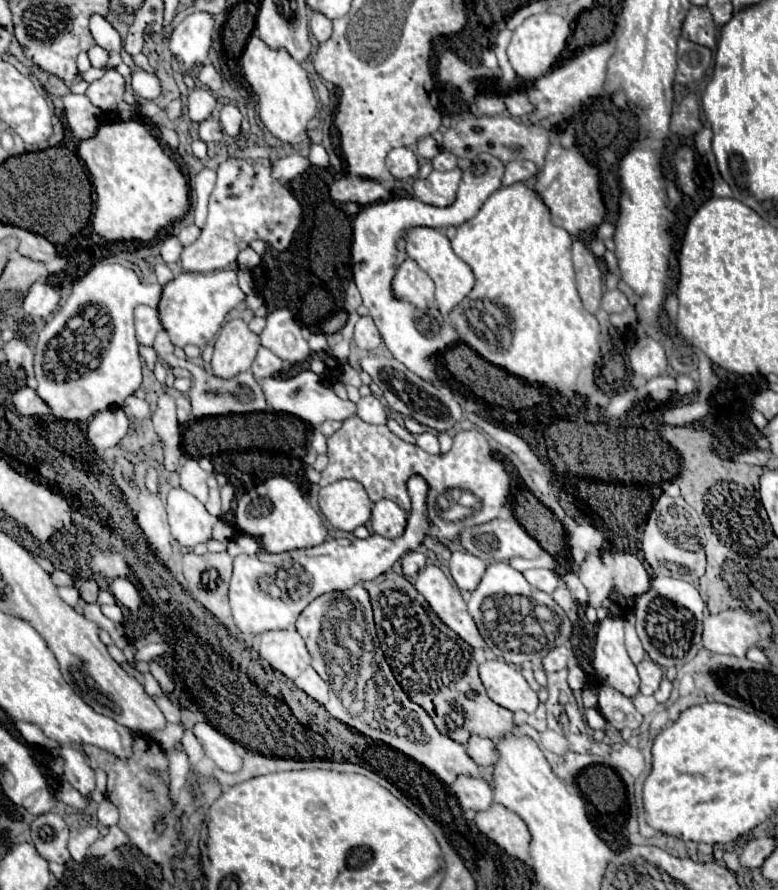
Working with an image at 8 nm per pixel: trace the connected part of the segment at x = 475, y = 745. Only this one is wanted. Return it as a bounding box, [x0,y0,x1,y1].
[467,735,497,767]

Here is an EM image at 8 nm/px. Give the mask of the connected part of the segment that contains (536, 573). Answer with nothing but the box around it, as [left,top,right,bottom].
[523,569,559,593]

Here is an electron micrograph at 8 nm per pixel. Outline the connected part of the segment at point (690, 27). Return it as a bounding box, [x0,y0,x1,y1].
[681,7,717,49]

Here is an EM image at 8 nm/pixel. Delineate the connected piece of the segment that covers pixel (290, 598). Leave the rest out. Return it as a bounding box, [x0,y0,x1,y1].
[229,475,427,633]

